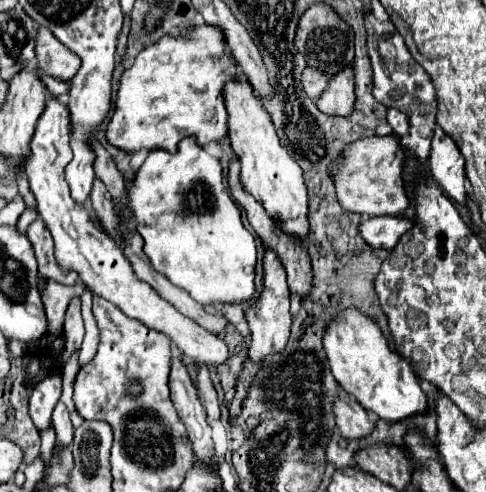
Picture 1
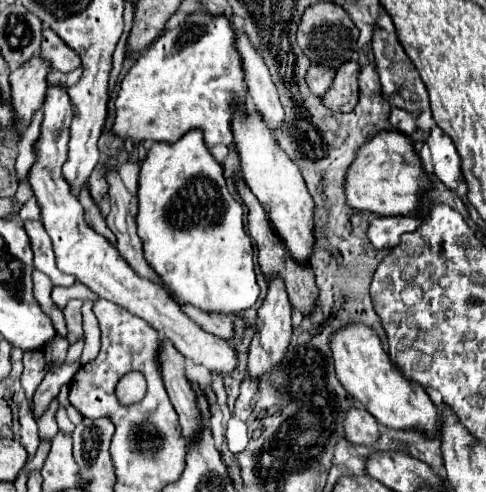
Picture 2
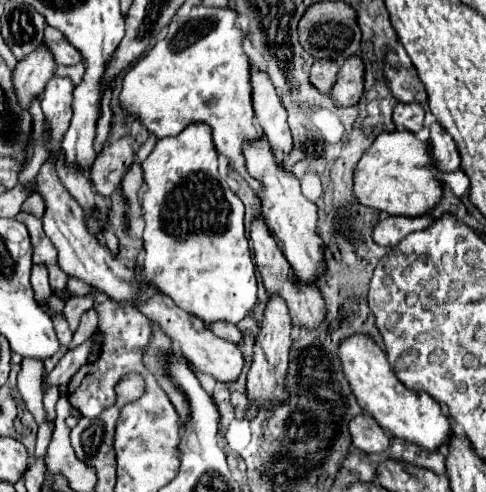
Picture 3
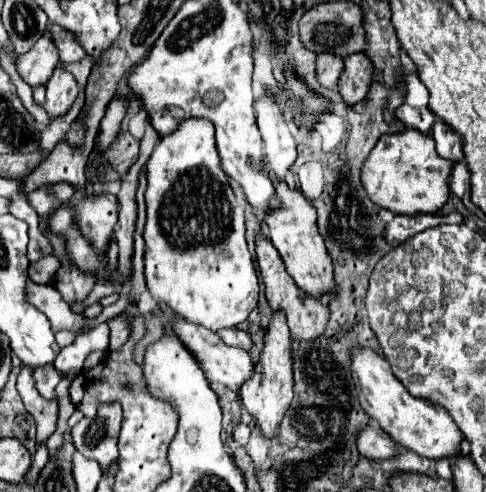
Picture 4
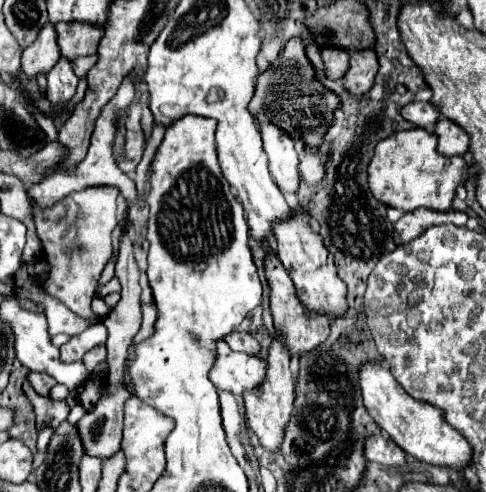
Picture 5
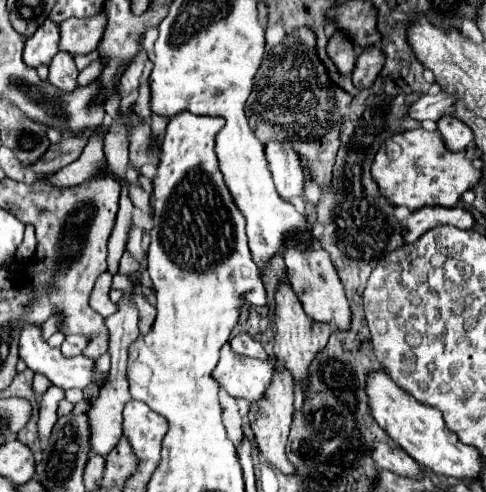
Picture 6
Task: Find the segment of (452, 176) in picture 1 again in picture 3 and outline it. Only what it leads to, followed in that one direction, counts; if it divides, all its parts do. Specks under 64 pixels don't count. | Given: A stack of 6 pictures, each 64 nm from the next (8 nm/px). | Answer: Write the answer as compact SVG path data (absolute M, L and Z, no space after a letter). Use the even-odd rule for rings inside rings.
M438 122L430 126L430 144L434 162L440 172L452 172L460 166L460 152L454 138Z

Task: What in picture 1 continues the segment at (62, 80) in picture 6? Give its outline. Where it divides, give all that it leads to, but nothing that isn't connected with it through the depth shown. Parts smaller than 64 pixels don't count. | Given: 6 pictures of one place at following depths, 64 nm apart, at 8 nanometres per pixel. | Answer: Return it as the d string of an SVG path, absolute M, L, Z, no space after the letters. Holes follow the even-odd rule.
M48 98L44 114L38 120L34 138L30 142L30 158L26 164L26 176L30 182L30 190L36 198L36 208L46 228L50 230L56 244L56 260L60 268L74 270L78 278L98 296L116 304L126 316L144 322L148 328L166 334L176 348L190 356L196 364L204 366L222 366L228 360L226 342L200 328L194 320L180 314L168 300L164 300L152 286L140 280L130 262L120 252L120 246L100 228L94 226L90 218L90 210L72 200L70 188L64 178L64 168L72 160L70 150L70 110L68 104L60 98Z

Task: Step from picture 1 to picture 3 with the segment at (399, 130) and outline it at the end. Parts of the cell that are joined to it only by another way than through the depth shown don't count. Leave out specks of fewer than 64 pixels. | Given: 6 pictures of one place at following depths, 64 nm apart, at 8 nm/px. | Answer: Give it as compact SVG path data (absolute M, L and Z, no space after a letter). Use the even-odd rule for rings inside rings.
M396 104L392 120L394 120L396 128L420 132L424 128L424 116L426 116L426 112L418 104Z

